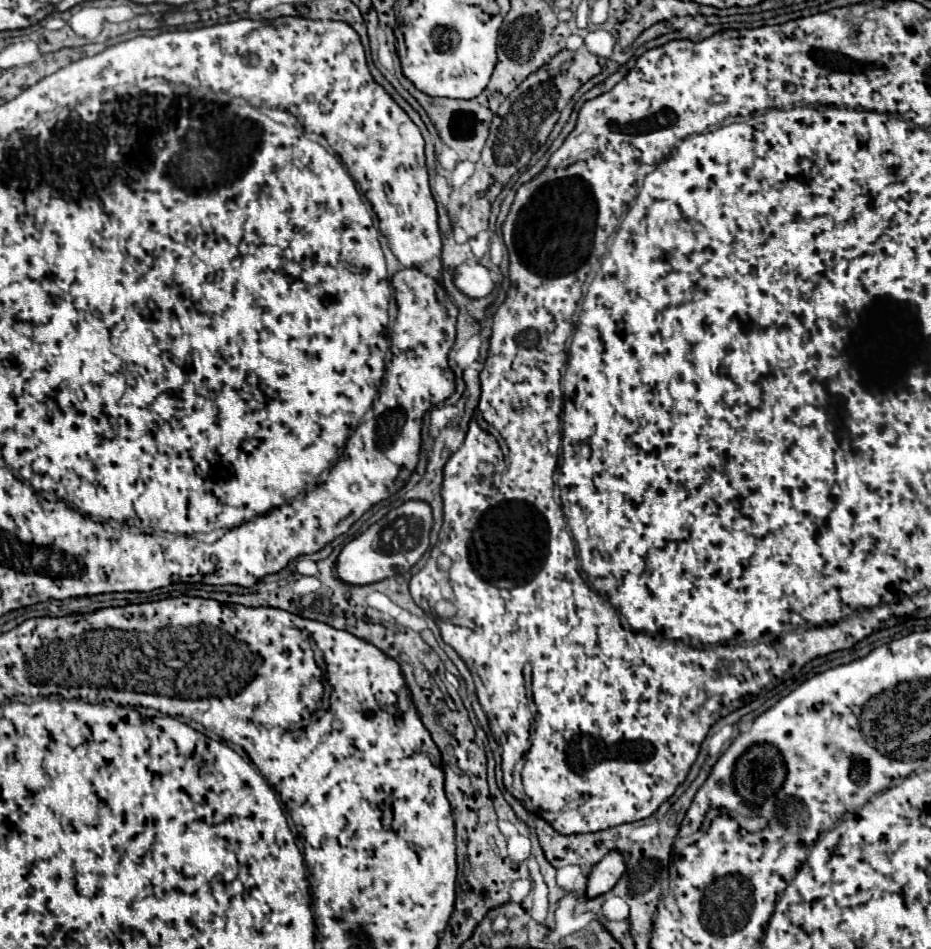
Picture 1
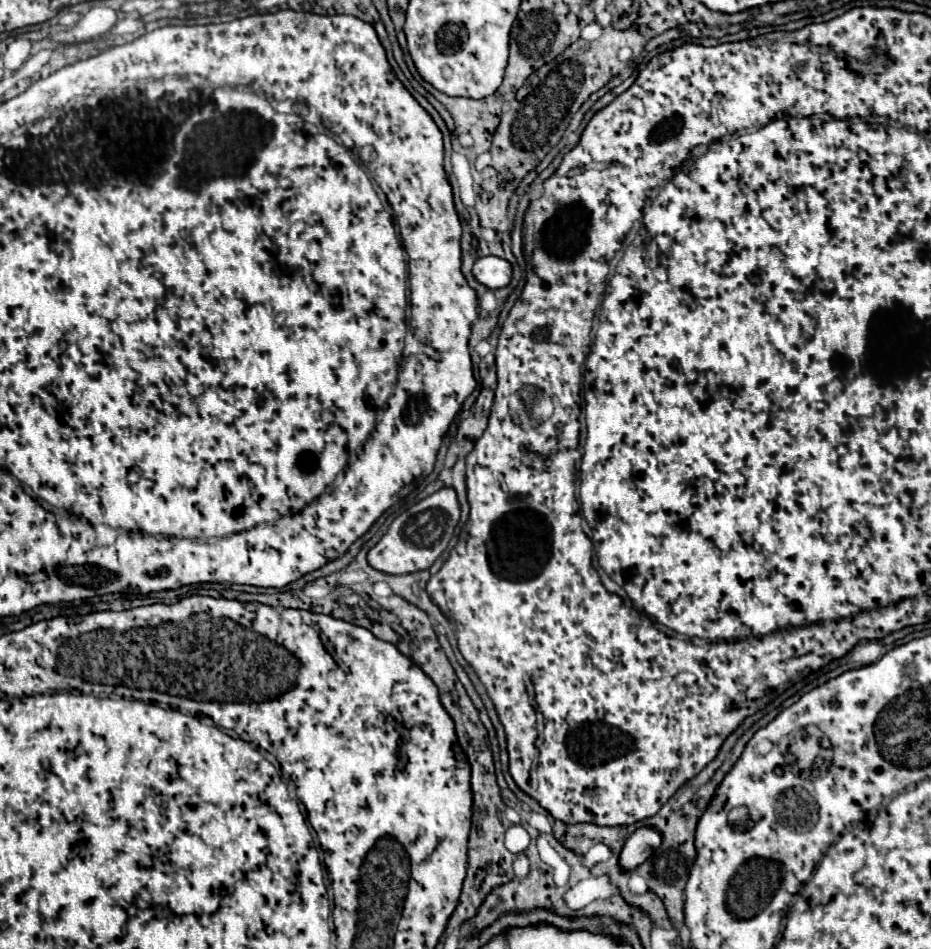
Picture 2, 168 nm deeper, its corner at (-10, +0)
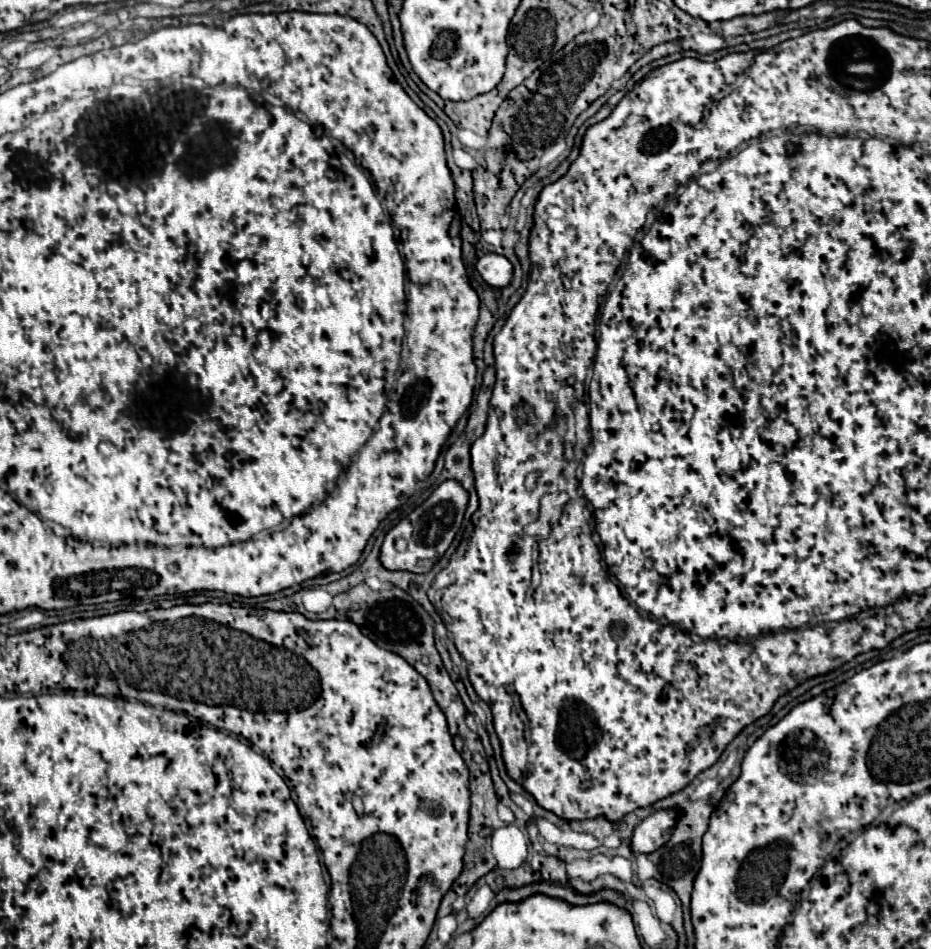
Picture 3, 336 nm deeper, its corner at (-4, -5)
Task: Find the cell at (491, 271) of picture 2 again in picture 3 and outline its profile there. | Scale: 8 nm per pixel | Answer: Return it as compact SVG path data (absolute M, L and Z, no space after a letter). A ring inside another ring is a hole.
M484 254L476 262L476 272L492 288L504 288L512 280L512 264L500 254Z

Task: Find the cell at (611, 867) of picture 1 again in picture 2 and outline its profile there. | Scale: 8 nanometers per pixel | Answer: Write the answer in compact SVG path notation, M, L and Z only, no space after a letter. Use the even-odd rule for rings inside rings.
M638 827L628 837L620 853L620 865L624 869L636 869L654 853L654 849L660 847L660 843L662 843L662 833L656 827Z

